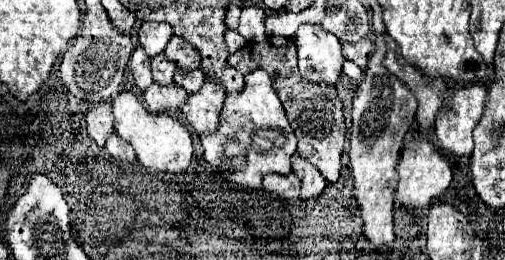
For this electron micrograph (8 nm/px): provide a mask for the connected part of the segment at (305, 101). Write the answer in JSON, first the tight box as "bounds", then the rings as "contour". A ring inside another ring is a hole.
{"bounds":[227,37,345,183],"contour":[[[267,37],[263,43],[247,43],[237,53],[229,55],[227,63],[241,71],[243,75],[265,69],[269,77],[273,79],[273,85],[281,97],[281,103],[285,107],[285,113],[289,117],[289,123],[299,139],[297,153],[307,159],[311,165],[319,169],[319,173],[329,181],[335,183],[339,179],[341,171],[341,153],[345,149],[345,119],[343,119],[343,105],[337,99],[335,87],[327,87],[327,83],[315,85],[307,83],[299,71],[297,71],[297,47],[293,39],[287,37]]]}

